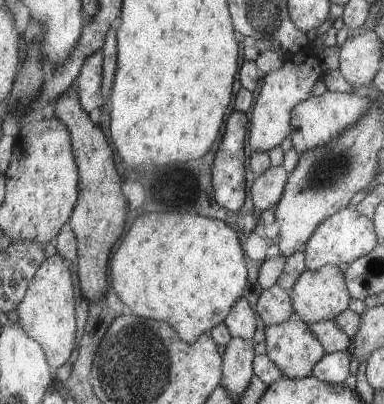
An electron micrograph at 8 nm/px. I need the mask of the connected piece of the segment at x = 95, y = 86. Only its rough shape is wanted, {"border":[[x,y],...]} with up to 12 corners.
{"border":[[102,53],[84,60],[76,79],[86,113],[102,100]]}

